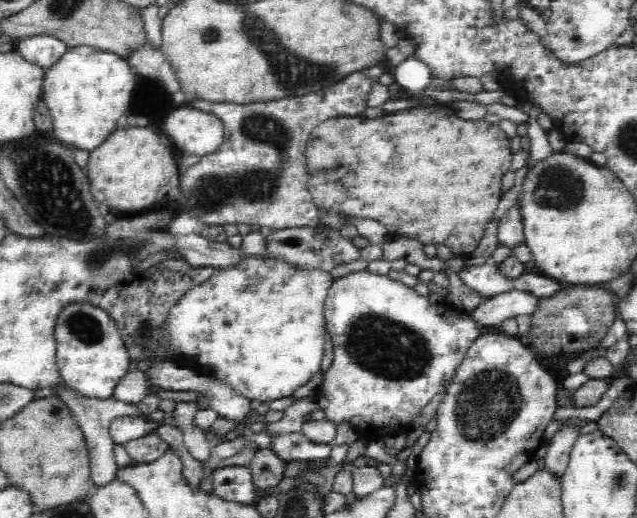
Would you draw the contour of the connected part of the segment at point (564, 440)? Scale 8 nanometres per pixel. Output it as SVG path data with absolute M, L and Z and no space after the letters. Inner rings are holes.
M567 426L560 432L556 433L551 440L551 446L545 456L544 470L551 475L551 479L561 482L565 475L569 461L569 454L573 442L577 440L579 428L575 426Z

